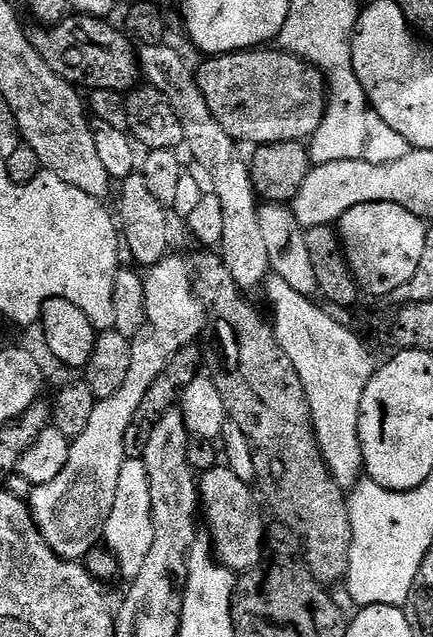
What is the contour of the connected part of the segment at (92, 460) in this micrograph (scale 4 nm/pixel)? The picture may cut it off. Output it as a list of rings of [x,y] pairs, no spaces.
[[[175,254],[166,255],[159,264],[149,265],[144,276],[144,310],[146,321],[144,326],[132,337],[132,358],[128,362],[128,375],[124,378],[120,390],[112,394],[112,398],[104,398],[97,401],[92,410],[92,418],[88,421],[88,427],[84,434],[73,437],[70,449],[68,450],[68,466],[52,478],[47,484],[36,484],[31,487],[28,507],[32,518],[38,527],[38,533],[44,538],[44,542],[57,556],[65,560],[81,561],[87,554],[99,547],[106,531],[108,514],[112,514],[112,506],[116,502],[116,486],[120,482],[120,470],[128,459],[124,450],[124,434],[128,434],[128,426],[132,426],[132,418],[144,402],[144,394],[152,390],[152,382],[160,378],[164,366],[180,354],[180,350],[191,347],[198,335],[203,335],[206,328],[206,311],[194,292],[194,277],[189,263],[186,264]]]

